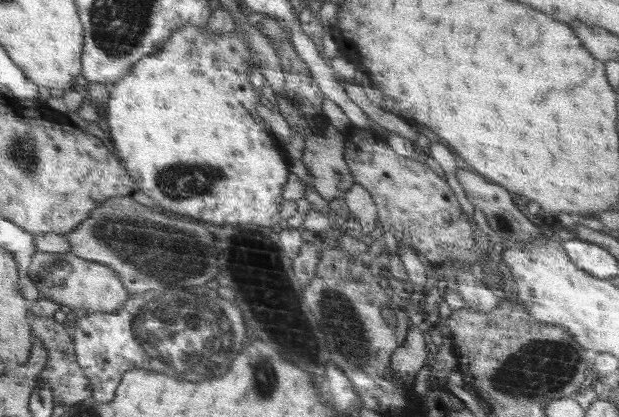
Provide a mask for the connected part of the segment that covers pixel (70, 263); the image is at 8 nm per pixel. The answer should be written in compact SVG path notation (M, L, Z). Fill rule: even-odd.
M37 252L29 266L29 275L39 286L43 297L63 305L87 307L93 313L119 311L133 296L115 268L109 264L85 259L73 252Z

